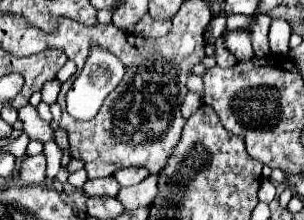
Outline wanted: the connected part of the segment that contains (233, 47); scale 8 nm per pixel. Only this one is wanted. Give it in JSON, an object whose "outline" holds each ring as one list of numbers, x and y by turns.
{"outline":[[235,29,235,31,225,31,223,33,225,47,235,55,237,61,245,61,253,57,253,47,251,47,251,31,247,29]]}

